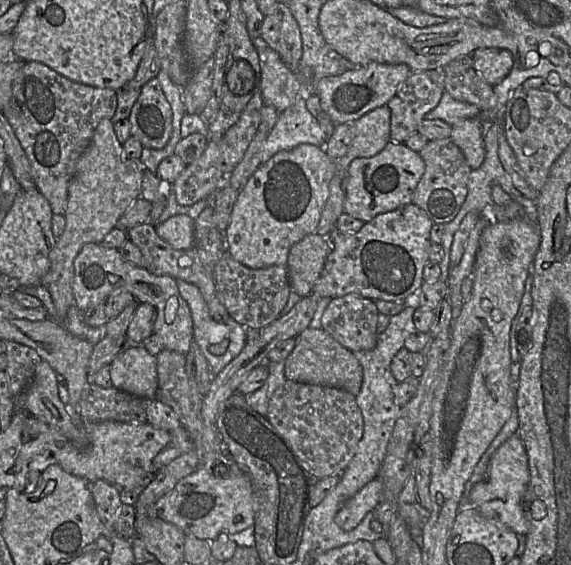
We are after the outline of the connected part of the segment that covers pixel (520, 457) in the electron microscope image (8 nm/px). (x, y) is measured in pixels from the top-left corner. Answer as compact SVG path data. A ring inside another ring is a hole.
M516 433L508 438L492 455L485 478L475 484L463 500L463 495L460 500L460 510L463 507L475 507L483 516L488 518L496 518L502 524L506 525L517 535L527 535L528 522L524 516L521 506L521 498L524 494L526 486L529 482L528 457L524 444Z

